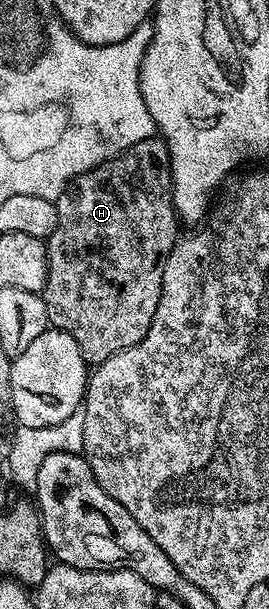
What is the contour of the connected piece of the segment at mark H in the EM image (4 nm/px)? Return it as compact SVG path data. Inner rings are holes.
M154 134L151 138L121 152L115 158L79 174L65 187L63 194L55 202L59 222L55 222L55 230L47 238L49 265L47 266L47 282L43 295L50 325L58 328L61 332L71 334L71 338L75 338L86 365L102 364L107 358L111 358L111 354L119 354L119 350L127 350L127 346L135 346L147 334L147 330L151 326L151 318L155 318L155 306L159 306L159 294L163 286L163 266L179 239L179 231L177 232L179 221L173 205L172 187L173 183L169 173L169 151L160 135Z

